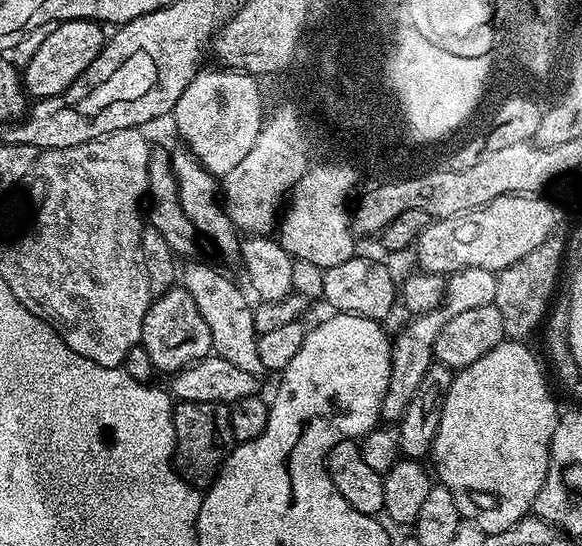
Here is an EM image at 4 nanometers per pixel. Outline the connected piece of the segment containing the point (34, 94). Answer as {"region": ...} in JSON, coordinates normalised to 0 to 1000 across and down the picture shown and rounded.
{"region":[[[132,33],[122,40],[98,42],[88,53],[82,73],[62,88],[62,103],[48,110],[41,125],[41,163],[53,181],[88,179],[98,172],[108,172],[165,110],[165,103],[175,93],[179,75],[177,49],[153,33]]]}

